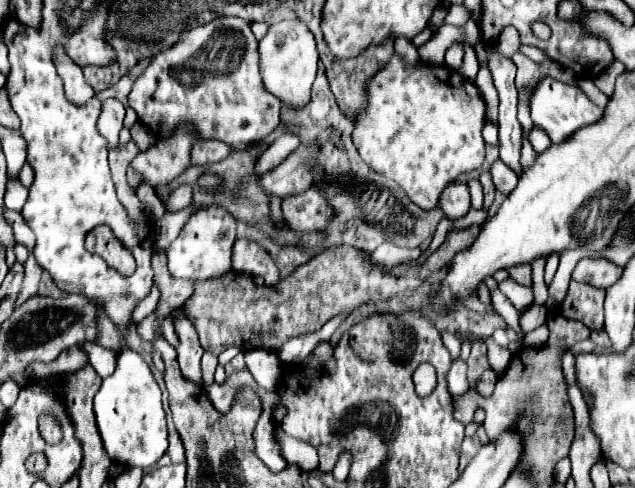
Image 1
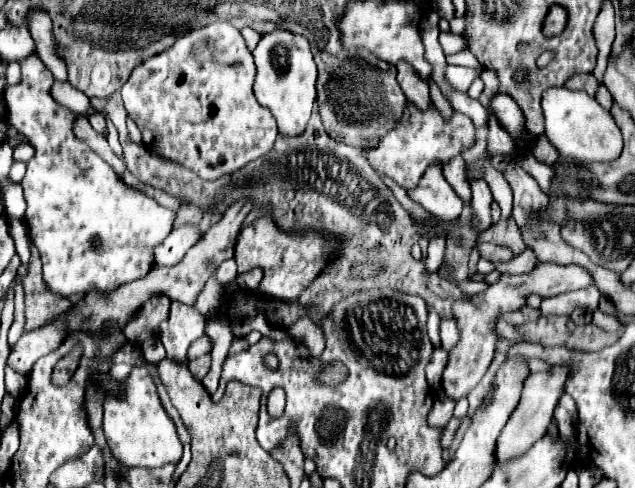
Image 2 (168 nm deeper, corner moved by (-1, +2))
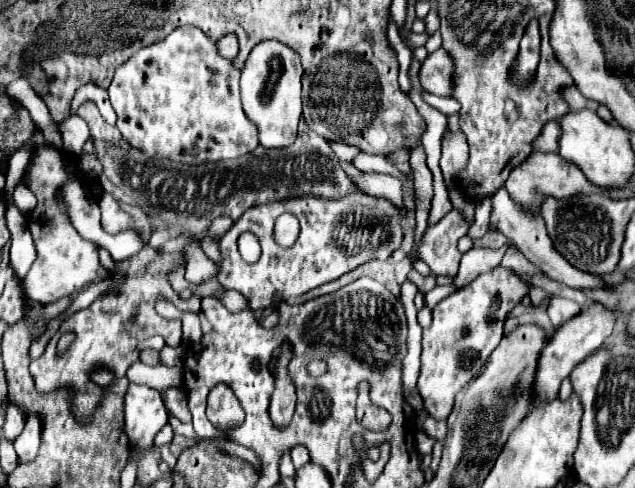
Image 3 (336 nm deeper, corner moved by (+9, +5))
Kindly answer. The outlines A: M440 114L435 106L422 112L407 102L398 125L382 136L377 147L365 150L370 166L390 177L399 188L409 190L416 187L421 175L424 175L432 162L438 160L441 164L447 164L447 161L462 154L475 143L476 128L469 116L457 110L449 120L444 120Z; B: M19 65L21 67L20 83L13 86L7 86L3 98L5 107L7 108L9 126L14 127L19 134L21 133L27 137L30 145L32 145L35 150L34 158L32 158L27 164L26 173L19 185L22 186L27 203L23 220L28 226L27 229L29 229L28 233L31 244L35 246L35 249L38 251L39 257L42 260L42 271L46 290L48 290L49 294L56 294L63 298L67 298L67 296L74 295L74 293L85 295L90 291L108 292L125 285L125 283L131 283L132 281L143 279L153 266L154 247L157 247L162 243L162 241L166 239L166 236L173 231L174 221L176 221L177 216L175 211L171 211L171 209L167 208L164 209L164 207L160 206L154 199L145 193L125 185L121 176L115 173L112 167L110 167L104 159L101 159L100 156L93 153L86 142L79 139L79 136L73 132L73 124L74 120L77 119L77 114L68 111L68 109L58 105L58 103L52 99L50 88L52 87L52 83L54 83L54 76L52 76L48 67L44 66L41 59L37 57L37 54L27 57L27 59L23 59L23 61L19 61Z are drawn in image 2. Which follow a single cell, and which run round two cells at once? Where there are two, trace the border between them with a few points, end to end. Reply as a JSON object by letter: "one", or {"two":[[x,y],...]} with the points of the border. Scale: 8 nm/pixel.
{"A":"one","B":"one"}

